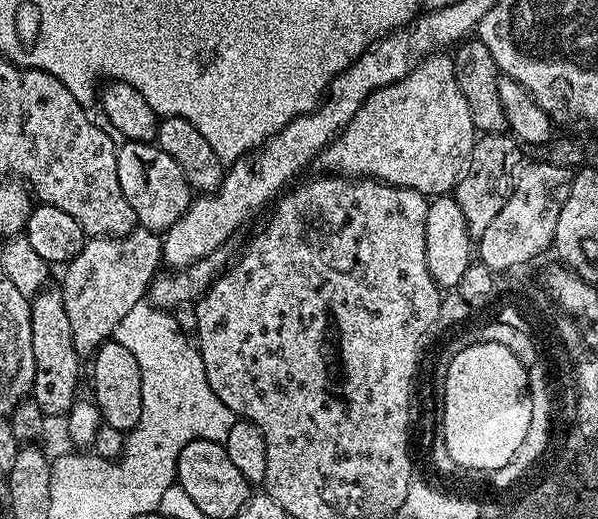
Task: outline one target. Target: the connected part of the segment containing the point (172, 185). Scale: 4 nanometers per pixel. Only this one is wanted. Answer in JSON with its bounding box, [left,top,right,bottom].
[117,141,193,231]

